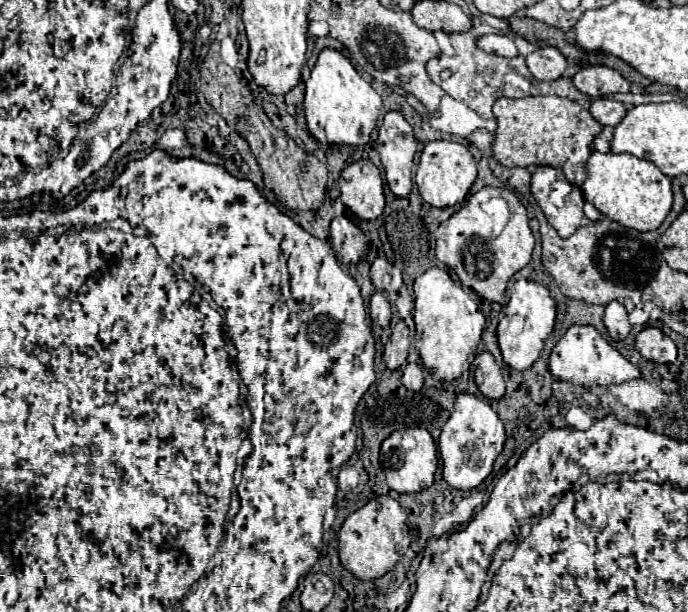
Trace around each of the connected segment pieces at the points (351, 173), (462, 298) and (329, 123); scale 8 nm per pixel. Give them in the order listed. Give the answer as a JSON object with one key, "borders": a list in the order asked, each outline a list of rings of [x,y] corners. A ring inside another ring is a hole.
{"borders":[[[[369,159],[355,161],[343,169],[339,187],[343,205],[359,219],[377,219],[383,213],[383,179],[379,169]]],[[[431,267],[421,277],[415,279],[415,327],[421,332],[415,345],[423,367],[441,381],[459,379],[465,363],[475,355],[485,317],[479,311],[477,303],[463,291],[459,283],[455,283],[447,271]]],[[[323,49],[311,77],[305,83],[303,106],[307,129],[319,143],[329,145],[365,145],[381,113],[381,97],[377,91],[355,71],[355,67],[335,49]]]]}

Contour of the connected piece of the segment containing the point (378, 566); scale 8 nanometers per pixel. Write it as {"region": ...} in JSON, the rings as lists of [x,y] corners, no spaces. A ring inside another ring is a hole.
{"region":[[[375,497],[365,507],[357,509],[345,519],[339,531],[339,539],[339,559],[347,571],[351,571],[357,579],[383,577],[399,563],[403,553],[409,549],[411,537],[407,527],[407,513],[393,497]]]}

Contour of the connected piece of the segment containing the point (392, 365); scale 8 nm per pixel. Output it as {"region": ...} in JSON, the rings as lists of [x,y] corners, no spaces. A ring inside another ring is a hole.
{"region":[[[401,321],[395,325],[393,335],[387,341],[385,351],[383,351],[383,359],[385,359],[387,367],[391,371],[399,369],[407,359],[407,351],[409,351],[409,335],[407,335],[407,325]]]}

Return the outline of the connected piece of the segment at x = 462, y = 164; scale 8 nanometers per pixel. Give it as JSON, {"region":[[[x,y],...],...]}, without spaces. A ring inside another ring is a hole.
{"region":[[[441,139],[441,141],[431,141],[423,147],[419,169],[415,175],[415,183],[419,187],[421,197],[429,205],[453,207],[453,205],[461,203],[467,197],[475,179],[477,179],[477,165],[475,165],[475,159],[465,145]]]}

